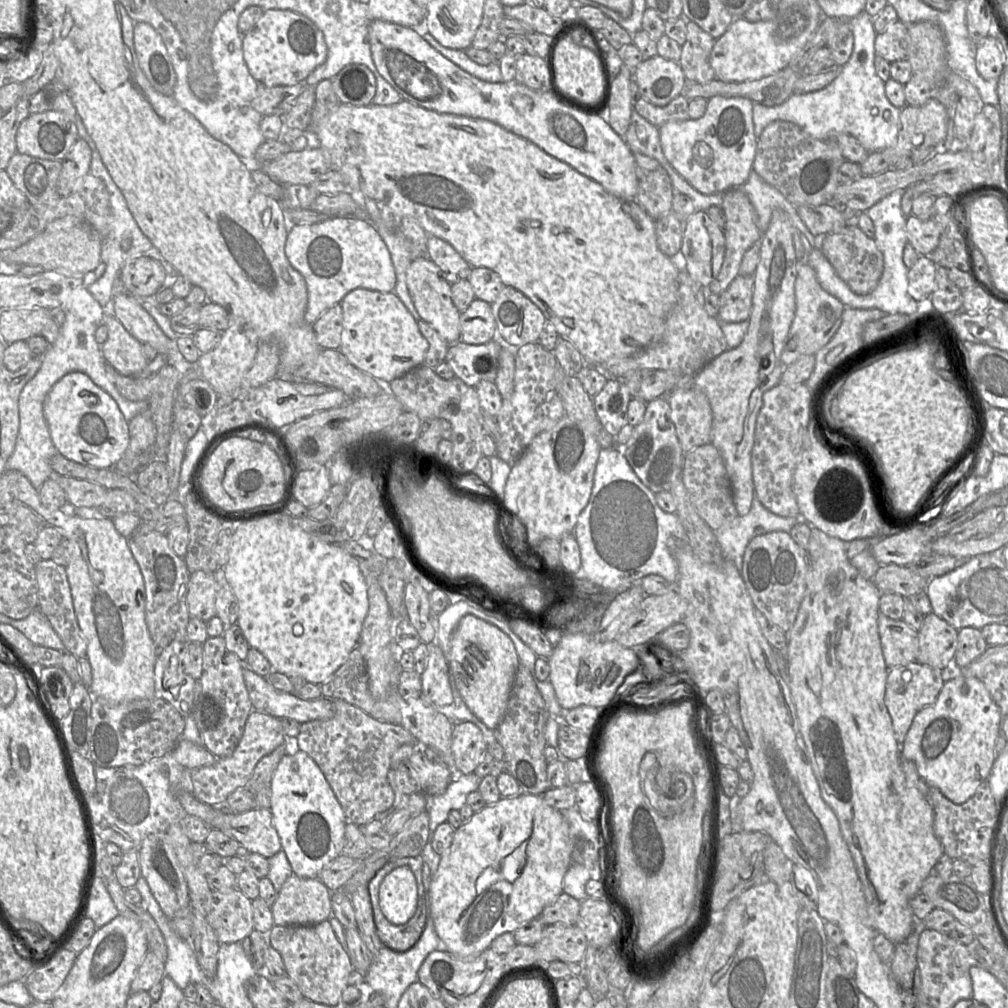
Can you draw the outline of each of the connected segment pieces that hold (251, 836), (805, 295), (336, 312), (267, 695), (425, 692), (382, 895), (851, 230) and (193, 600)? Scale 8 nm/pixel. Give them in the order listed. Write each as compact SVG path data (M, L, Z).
M267 808L217 815L210 829L220 830L237 840L249 852L266 858L282 850L278 833L273 826L271 811Z
M797 263L794 291L796 311L781 355L784 365L793 364L803 356L814 355L823 348L839 329L845 310L841 301L821 287L815 270L808 264Z
M340 303L326 310L312 324L312 328L321 348L339 349L343 330L343 310Z
M247 666L243 669L243 677L255 710L279 719L291 718L300 724L312 720L328 719L334 714L333 700L325 697L304 700L296 694L280 692L264 677L256 674Z
M426 644L429 648L429 659L425 671L420 675L422 694L420 698L434 706L445 706L453 703L451 675L447 659L440 647Z
M398 867L382 880L378 892L379 907L393 925L403 925L417 907L417 886L414 874L407 867Z
M848 225L826 235L821 251L852 292L867 295L874 291L884 270L884 258L875 241L867 237L858 226Z
M196 571L190 574L187 605L190 618L207 622L217 616L217 583L214 572Z

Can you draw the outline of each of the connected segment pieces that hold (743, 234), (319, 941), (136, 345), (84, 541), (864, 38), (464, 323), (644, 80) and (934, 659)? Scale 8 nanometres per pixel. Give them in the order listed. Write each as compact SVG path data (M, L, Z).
M731 189L723 193L722 205L726 225L725 235L725 257L720 272L711 281L708 289L716 294L720 294L728 288L730 283L740 274L740 264L745 252L756 242L760 241L762 232L757 225L757 213L747 194L741 189Z
M324 920L313 925L274 925L267 935L269 945L277 950L283 959L286 975L296 983L304 998L331 1007L337 1007L341 1004L342 993L349 985L349 977L355 970L349 955L338 941L329 920Z
M104 314L102 324L108 329L108 337L101 345L105 360L127 377L142 372L149 363L143 354L143 344L133 337L115 316Z
M24 475L18 479L17 500L30 507L45 524L57 528L70 543L70 560L65 569L78 625L87 642L86 657L92 668L91 694L117 703L155 697L154 669L158 657L145 620L145 583L127 538L116 530L111 518L84 519L45 507L38 489Z
M865 12L849 20L849 27L854 37L854 47L848 62L841 67L840 74L828 86L816 92L792 94L784 103L777 106L753 104L754 133L758 138L764 128L773 121L783 120L792 122L802 128L815 139L833 140L841 134L855 137L861 145L870 152L890 148L896 145L900 129L901 109L892 105L885 94L885 82L881 80L874 67L876 57L874 43L877 33L873 28L872 17Z
M475 298L460 314L460 331L460 340L467 344L480 345L497 338L491 305Z
M657 55L644 60L633 70L639 98L664 107L683 93L686 78L678 62Z
M934 612L925 616L918 630L918 640L917 662L938 670L944 670L955 664L958 630Z

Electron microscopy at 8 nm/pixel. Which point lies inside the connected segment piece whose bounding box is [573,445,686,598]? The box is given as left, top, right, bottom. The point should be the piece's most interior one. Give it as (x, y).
(622, 533)

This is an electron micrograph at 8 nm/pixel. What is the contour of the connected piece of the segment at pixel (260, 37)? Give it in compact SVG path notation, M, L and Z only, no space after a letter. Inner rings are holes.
M265 10L256 25L243 35L243 57L252 77L268 87L303 82L327 57L320 29L306 16L292 10Z

